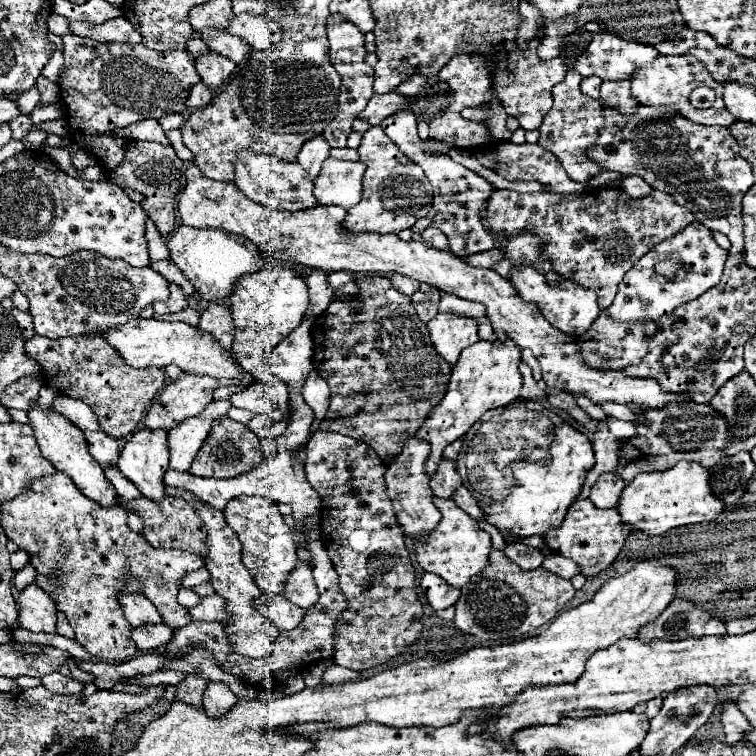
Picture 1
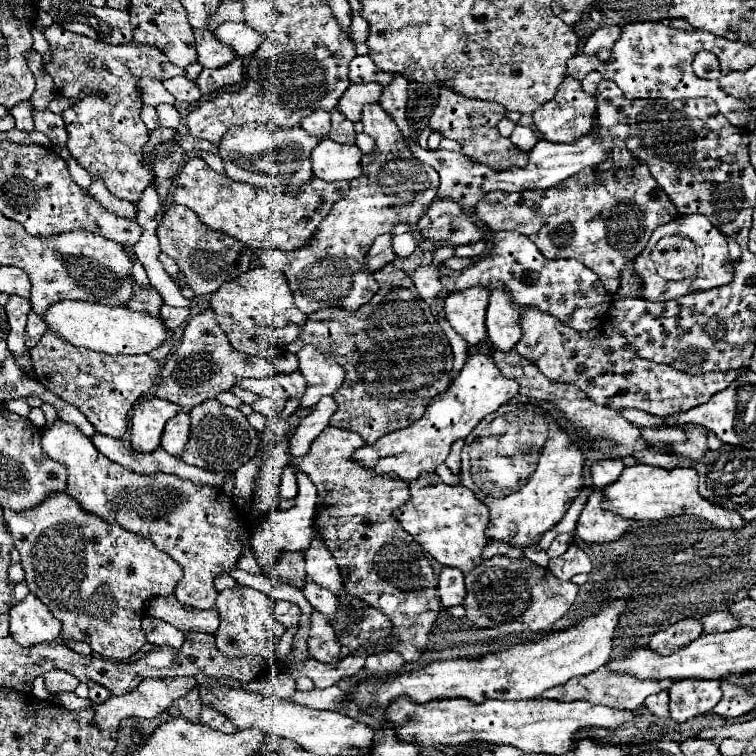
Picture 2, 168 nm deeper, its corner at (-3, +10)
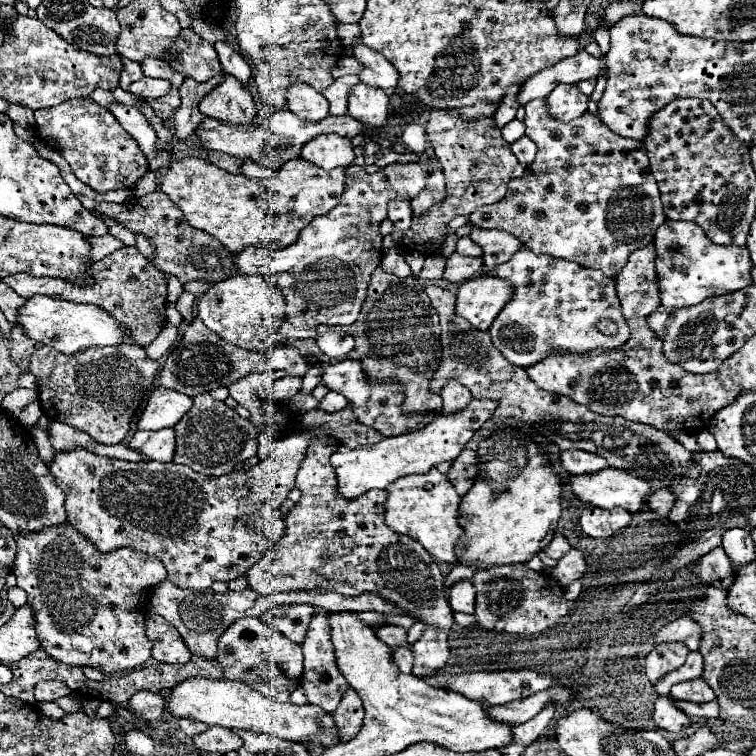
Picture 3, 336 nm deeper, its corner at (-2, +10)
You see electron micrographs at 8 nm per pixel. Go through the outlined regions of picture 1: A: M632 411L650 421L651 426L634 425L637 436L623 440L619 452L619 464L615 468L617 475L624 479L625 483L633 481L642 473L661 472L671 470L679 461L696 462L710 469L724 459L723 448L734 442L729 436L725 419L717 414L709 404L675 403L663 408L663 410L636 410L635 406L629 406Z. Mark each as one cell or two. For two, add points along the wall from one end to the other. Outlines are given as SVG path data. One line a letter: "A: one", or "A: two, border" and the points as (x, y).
A: one

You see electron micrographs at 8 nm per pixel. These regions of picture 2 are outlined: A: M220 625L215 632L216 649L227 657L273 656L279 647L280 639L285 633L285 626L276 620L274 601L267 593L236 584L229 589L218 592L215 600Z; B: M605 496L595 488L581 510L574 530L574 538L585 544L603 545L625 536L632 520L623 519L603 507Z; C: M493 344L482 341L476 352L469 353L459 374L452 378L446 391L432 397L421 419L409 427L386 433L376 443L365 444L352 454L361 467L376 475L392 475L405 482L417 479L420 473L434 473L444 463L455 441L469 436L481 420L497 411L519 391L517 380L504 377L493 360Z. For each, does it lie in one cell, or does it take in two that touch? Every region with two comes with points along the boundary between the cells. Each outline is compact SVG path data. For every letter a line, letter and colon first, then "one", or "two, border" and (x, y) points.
A: one
B: one
C: one

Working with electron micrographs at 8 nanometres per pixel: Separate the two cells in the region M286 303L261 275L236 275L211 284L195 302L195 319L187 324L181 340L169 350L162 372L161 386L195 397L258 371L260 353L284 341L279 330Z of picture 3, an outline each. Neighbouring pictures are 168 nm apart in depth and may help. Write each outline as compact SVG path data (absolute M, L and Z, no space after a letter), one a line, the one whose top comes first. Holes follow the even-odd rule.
M239 274L211 284L203 295L197 296L194 314L224 341L247 351L264 353L284 341L279 330L284 320L285 307L282 294L273 289L261 275Z
M197 316L187 325L184 336L174 344L166 356L159 377L161 386L193 398L199 393L206 393L217 387L228 388L230 383L258 371L260 353L247 351L224 341L217 333L208 329Z

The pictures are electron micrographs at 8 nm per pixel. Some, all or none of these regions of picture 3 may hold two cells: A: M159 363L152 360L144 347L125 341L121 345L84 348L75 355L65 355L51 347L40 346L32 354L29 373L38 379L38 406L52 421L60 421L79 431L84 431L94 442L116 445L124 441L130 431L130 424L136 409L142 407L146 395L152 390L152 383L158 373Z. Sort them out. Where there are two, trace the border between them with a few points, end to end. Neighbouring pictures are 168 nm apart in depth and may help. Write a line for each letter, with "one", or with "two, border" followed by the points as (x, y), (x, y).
A: one

